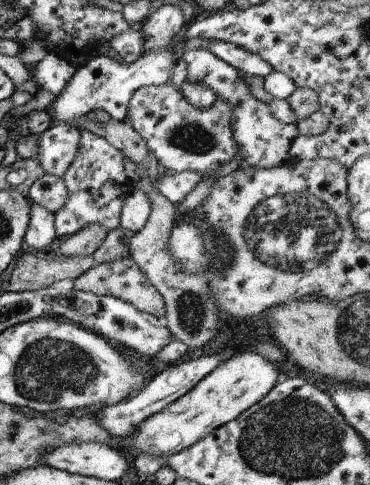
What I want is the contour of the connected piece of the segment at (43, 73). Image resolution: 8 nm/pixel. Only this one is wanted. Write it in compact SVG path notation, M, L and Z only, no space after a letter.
M49 52L35 65L32 78L41 88L50 90L56 97L63 92L77 69L72 60L67 60L54 52Z

